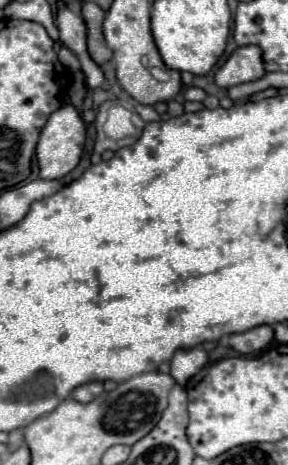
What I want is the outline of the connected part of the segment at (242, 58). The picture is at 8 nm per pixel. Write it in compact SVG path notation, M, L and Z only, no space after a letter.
M245 45L237 47L231 57L217 69L215 83L223 89L229 89L239 83L255 81L265 75L263 69L263 57L261 49L257 45Z

